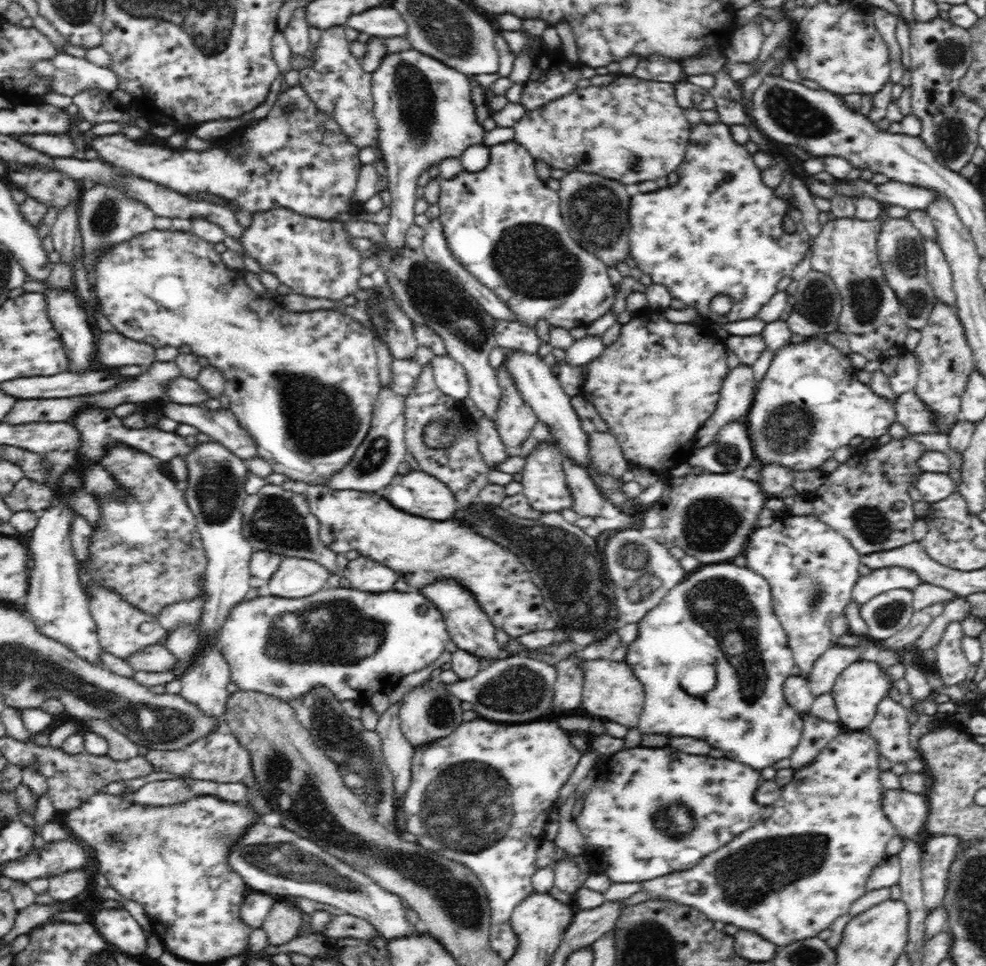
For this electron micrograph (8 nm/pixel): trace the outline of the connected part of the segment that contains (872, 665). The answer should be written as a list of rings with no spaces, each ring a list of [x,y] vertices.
[[[860,660],[849,664],[836,679],[831,695],[838,707],[839,722],[845,730],[862,730],[875,717],[878,702],[888,696],[892,681],[903,679],[905,666],[901,661],[892,665],[887,671],[876,662]]]

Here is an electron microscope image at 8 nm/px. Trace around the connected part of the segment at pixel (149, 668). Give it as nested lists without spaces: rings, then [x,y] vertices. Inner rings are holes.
[[[160,643],[131,654],[125,661],[140,672],[164,672],[177,665],[177,658]]]

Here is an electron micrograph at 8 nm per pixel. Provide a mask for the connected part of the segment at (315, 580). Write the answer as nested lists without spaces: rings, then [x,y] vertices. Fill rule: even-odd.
[[[283,556],[264,592],[280,598],[304,598],[327,587],[330,572],[312,560]]]

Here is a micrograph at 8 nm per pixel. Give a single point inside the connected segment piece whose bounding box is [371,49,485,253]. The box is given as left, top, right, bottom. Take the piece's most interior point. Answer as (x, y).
(424, 109)

